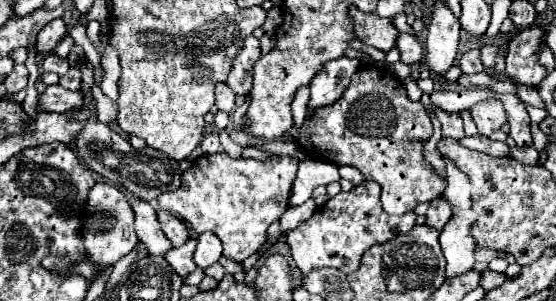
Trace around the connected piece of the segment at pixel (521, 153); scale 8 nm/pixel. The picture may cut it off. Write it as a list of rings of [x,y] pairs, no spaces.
[[[513,147],[510,149],[510,156],[525,165],[535,165],[539,160],[539,154],[535,148]]]

